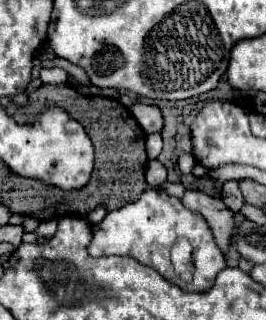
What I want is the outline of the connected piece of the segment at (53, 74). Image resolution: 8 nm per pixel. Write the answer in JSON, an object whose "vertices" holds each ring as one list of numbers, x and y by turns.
{"vertices":[[51,67,51,69,41,69,41,81,43,83,51,83,51,85,59,85,59,83,71,83,67,71,59,69,59,67]]}

